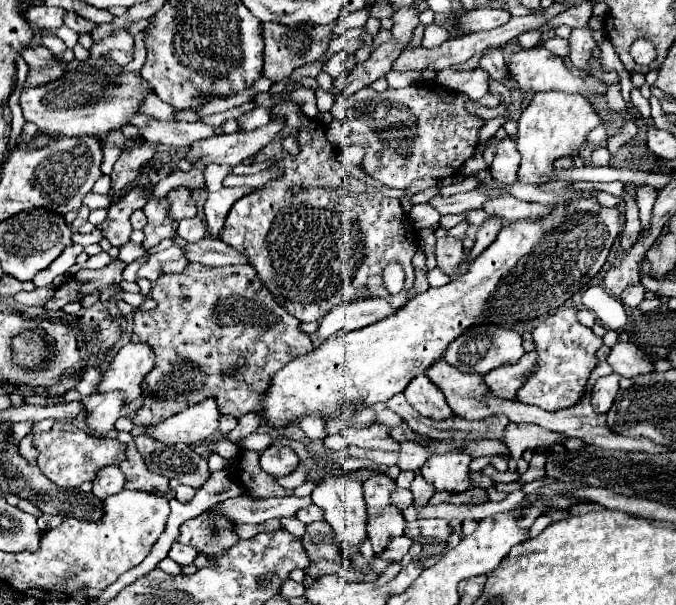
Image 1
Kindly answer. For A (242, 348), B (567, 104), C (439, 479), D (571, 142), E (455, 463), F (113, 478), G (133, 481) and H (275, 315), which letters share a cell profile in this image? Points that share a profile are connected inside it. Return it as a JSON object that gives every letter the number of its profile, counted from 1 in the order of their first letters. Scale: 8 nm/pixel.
{"A":1,"B":2,"C":3,"D":2,"E":3,"F":4,"G":5,"H":1}

